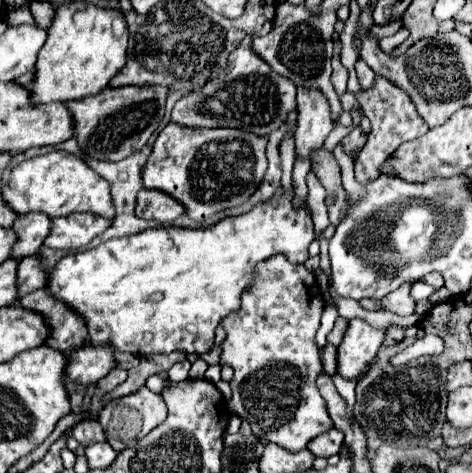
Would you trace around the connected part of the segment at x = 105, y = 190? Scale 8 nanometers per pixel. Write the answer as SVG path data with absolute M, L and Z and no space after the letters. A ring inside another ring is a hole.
M52 150L44 156L30 158L18 164L10 174L10 182L2 186L2 196L8 208L12 208L12 212L20 216L28 212L42 212L54 218L68 216L72 212L92 212L108 220L114 218L110 184L100 178L90 166L86 166L80 158L60 150Z

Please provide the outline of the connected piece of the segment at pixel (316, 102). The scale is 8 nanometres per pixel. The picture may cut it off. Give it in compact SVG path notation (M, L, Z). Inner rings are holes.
M316 88L298 94L298 128L294 132L296 158L310 160L312 152L322 148L332 128L334 124L330 120L326 96Z

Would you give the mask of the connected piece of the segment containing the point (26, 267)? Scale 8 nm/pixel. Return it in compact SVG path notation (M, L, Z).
M28 256L20 260L18 264L18 278L16 278L16 288L18 288L18 300L38 288L46 286L46 272L40 266L40 260L36 256Z

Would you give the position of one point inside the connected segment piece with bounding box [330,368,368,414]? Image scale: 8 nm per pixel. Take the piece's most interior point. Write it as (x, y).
(345, 388)

